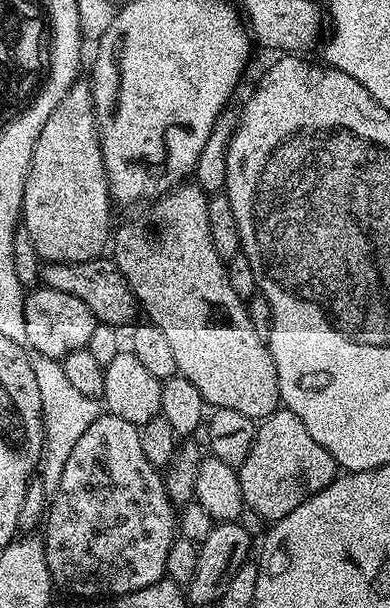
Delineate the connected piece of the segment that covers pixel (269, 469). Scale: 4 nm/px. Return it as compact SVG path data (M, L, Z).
M277 408L270 417L257 425L254 442L250 444L250 452L238 468L238 473L245 507L258 512L258 516L264 518L265 523L271 524L282 520L282 516L294 512L294 508L310 500L310 496L322 492L322 488L326 488L337 478L338 467L334 456L330 456L330 452L326 452L326 448L322 448L322 444L318 444L318 440L314 440L310 432L306 432L306 424L302 424L302 420L294 416L294 412Z

